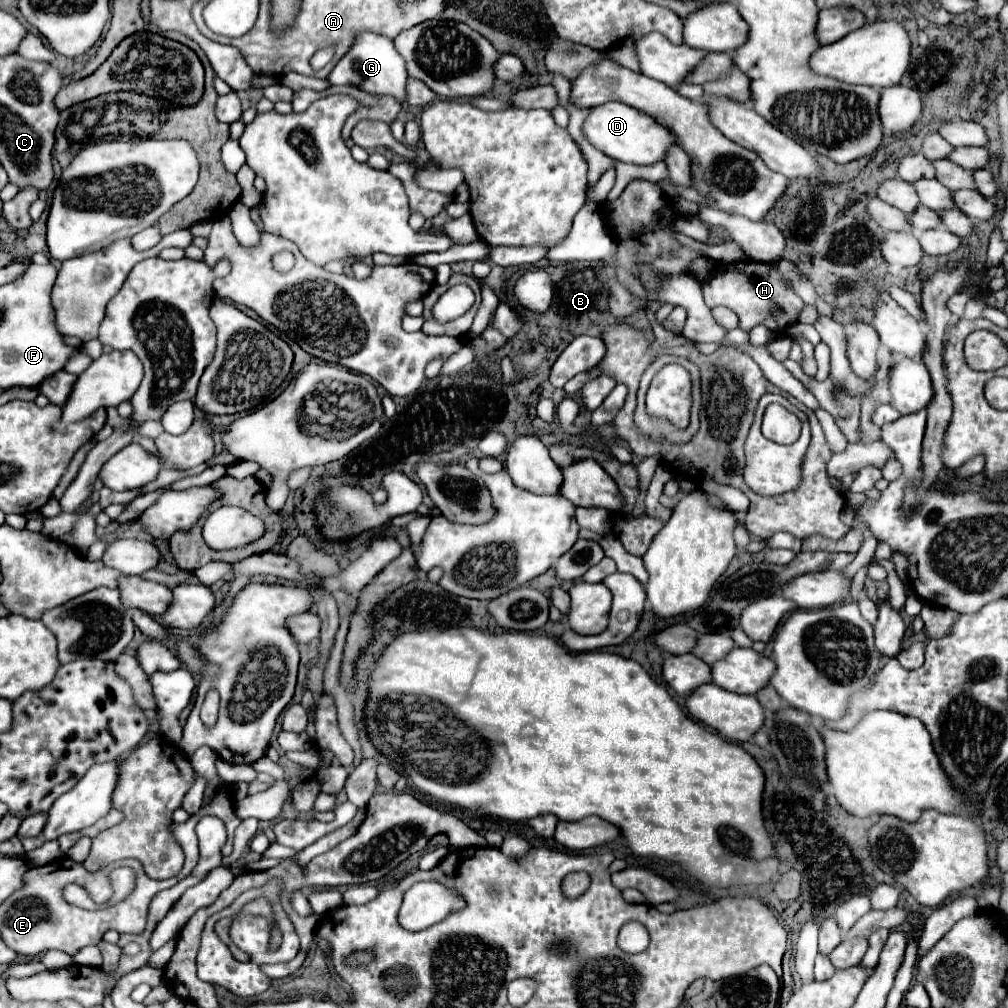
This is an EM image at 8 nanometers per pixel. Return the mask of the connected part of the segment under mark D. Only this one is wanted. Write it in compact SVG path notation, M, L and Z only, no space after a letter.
M609 101L605 105L597 105L591 109L583 131L591 145L601 149L605 155L623 161L623 163L635 163L635 165L653 165L659 161L665 161L667 151L675 145L679 145L677 137L663 125L659 125L651 115L637 111L635 107L629 107L619 101Z

